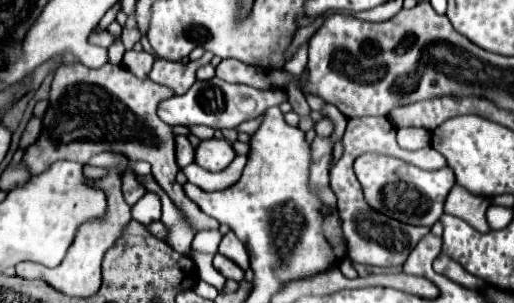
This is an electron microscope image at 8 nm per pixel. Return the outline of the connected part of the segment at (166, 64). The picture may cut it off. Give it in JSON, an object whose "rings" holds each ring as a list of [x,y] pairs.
{"rings":[[[205,53],[201,59],[197,61],[189,61],[189,63],[181,63],[181,61],[169,61],[169,59],[161,59],[157,57],[153,63],[153,69],[149,73],[149,79],[161,85],[169,85],[175,89],[175,95],[183,95],[193,83],[195,83],[195,71],[209,63],[213,59],[213,53]]]}

